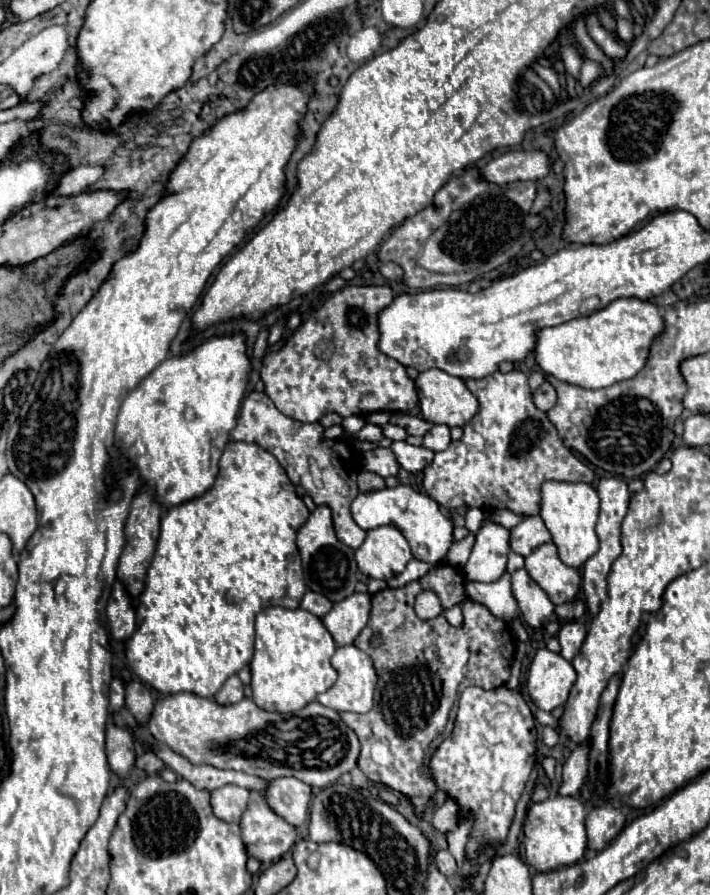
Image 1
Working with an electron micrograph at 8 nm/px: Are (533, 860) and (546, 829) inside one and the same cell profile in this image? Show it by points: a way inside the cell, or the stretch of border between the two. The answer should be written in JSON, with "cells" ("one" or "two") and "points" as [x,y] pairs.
{"cells":"one","points":[[534,860]]}

